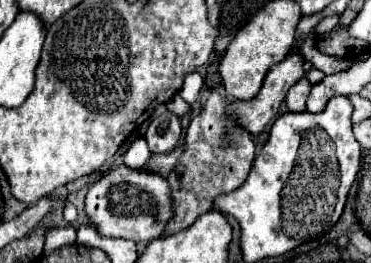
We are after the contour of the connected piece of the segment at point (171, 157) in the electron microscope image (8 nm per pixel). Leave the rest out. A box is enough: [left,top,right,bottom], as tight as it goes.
[147,143,185,179]

